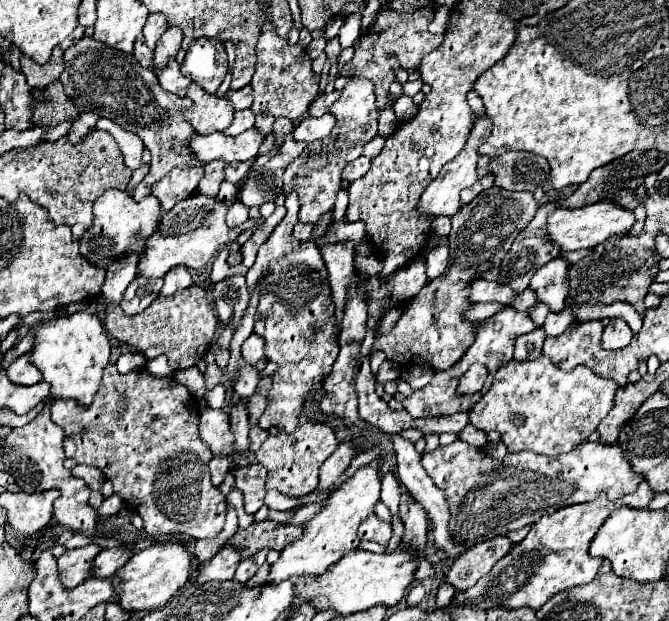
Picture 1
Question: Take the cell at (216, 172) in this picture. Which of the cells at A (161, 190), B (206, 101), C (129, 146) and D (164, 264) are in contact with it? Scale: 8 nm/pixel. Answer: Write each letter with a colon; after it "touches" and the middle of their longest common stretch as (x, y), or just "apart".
A: touches (201, 178)
B: apart
C: apart
D: touches (206, 195)

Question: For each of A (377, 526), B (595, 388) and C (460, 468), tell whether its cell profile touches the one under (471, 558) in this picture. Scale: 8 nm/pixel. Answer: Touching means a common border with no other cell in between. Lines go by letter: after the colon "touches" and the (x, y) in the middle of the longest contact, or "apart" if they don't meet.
A: apart
B: apart
C: touches (486, 540)

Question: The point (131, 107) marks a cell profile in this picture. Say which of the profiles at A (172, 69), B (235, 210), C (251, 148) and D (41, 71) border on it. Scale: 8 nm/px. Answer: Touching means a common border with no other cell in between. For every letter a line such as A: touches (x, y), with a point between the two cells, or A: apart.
A: touches (163, 88)
B: apart
C: touches (190, 149)
D: touches (62, 64)

